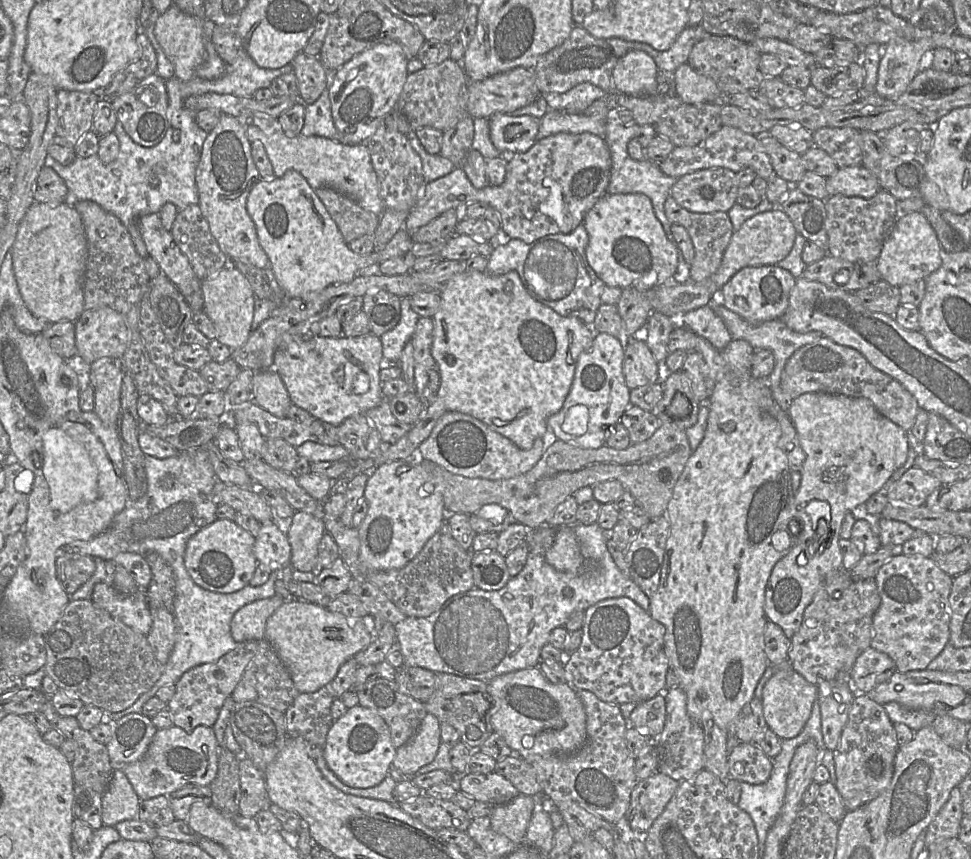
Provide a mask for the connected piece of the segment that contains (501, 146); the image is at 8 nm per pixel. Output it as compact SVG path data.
M497 113L489 118L490 138L502 155L524 153L537 141L539 120L530 115Z

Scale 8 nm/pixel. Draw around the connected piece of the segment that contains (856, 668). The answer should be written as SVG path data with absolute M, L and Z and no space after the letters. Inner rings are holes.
M871 646L861 653L851 670L851 682L859 693L867 694L896 671L894 661Z

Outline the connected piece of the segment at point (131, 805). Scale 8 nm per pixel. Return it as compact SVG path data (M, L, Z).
M114 770L102 795L102 822L114 827L125 820L137 819L140 799L122 770Z

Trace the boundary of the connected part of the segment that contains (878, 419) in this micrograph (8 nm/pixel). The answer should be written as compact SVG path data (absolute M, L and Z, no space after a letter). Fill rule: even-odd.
M807 392L803 393L800 396L796 397L791 401L787 412L789 418L791 419L793 426L798 434L798 439L800 445L805 453L805 461L803 462L802 468L800 470L801 474L801 483L800 487L795 494L794 501L791 505L791 519L795 520L800 525L800 531L797 537L793 540L793 543L790 549L786 552L786 554L775 564L767 587L766 587L766 594L765 594L765 614L769 621L777 624L780 626L785 633L785 635L791 639L800 629L802 622L803 622L803 615L806 607L812 602L815 594L818 590L823 587L827 574L832 570L838 570L842 566L842 553L839 547L839 540L840 540L840 531L843 523L843 519L848 512L858 512L859 514L862 513L862 508L867 500L874 494L879 491L884 490L885 486L890 483L890 479L892 474L903 466L905 461L908 457L909 452L909 443L908 443L908 435L905 430L901 427L893 423L890 419L886 418L882 414L880 414L877 409L874 407L872 402L863 397L850 397L843 394L832 394L828 392ZM839 512L839 532L837 540L834 541L834 535L827 535L827 539L825 540L824 537L821 537L820 534L826 532L826 517L829 520L830 515L837 515Z

